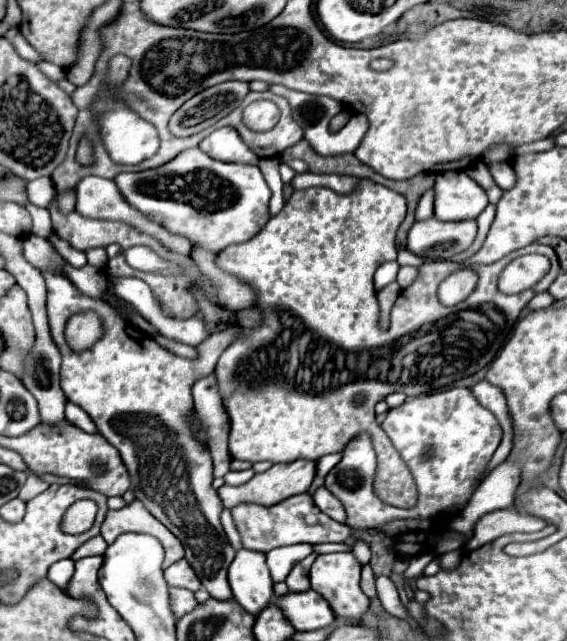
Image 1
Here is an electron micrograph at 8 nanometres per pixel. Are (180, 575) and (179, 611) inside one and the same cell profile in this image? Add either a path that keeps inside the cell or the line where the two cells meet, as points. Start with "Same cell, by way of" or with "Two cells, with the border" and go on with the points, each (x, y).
Two cells, with the border (169, 586), (181, 587), (194, 592)

